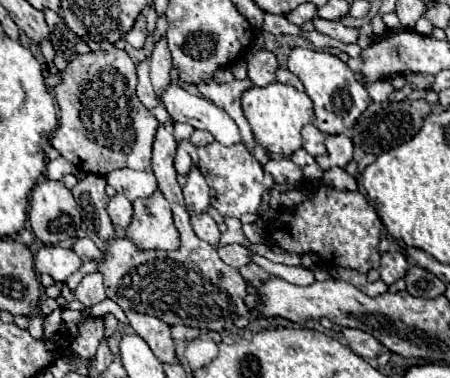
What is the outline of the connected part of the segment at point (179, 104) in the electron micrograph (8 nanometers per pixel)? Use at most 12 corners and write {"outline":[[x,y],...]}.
{"outline":[[176,82],[162,92],[174,122],[208,130],[224,146],[240,130],[224,110]]}

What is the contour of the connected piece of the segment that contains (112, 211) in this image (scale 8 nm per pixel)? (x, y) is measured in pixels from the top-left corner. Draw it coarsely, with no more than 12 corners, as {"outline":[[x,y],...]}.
{"outline":[[122,194],[108,202],[114,226],[126,228],[132,218],[132,202]]}

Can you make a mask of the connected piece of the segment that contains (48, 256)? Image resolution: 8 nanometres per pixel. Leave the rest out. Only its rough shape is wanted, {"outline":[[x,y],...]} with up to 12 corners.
{"outline":[[50,246],[38,250],[40,274],[64,282],[82,266],[72,250]]}

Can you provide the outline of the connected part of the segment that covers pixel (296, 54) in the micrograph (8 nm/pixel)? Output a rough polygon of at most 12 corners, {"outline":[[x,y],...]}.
{"outline":[[294,48],[288,70],[314,102],[316,128],[350,130],[370,96],[326,50]]}

